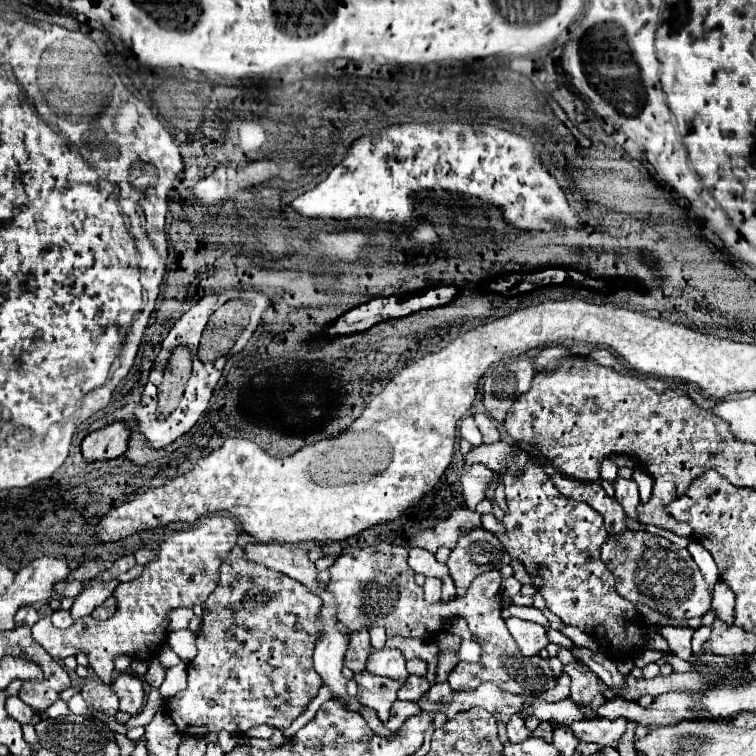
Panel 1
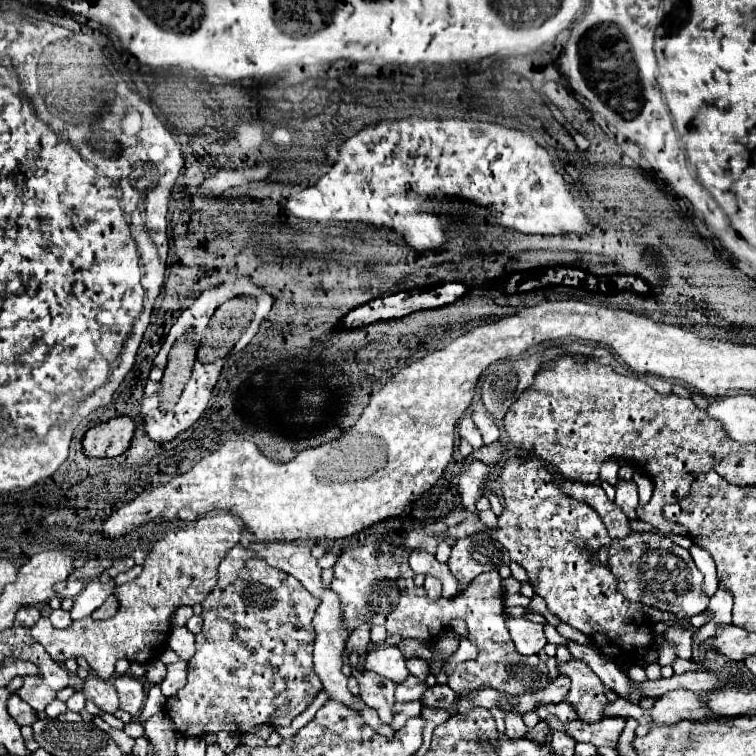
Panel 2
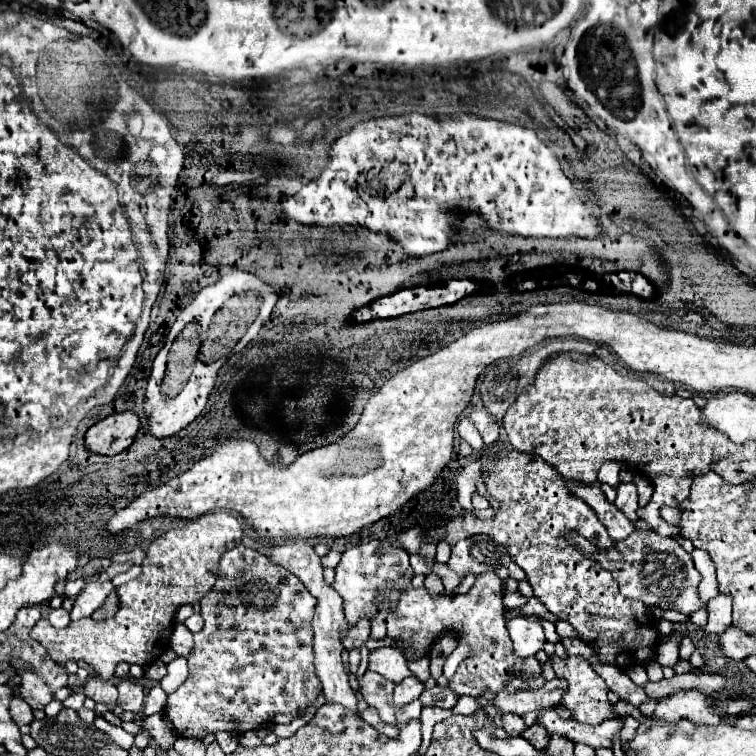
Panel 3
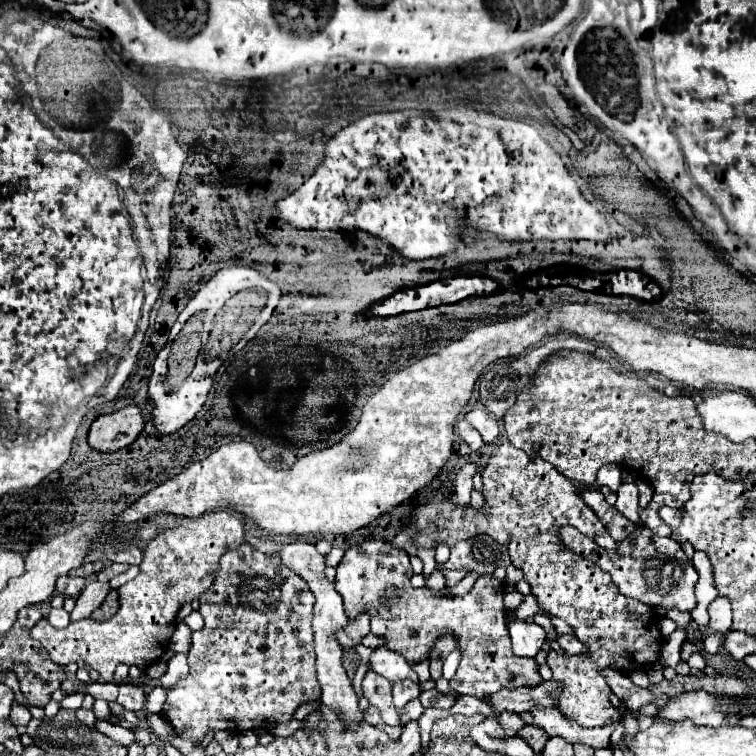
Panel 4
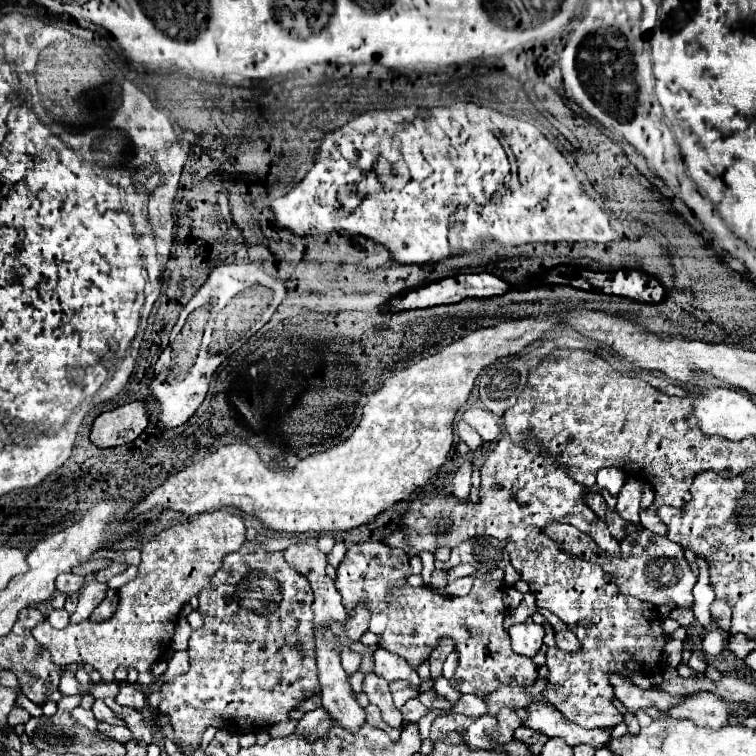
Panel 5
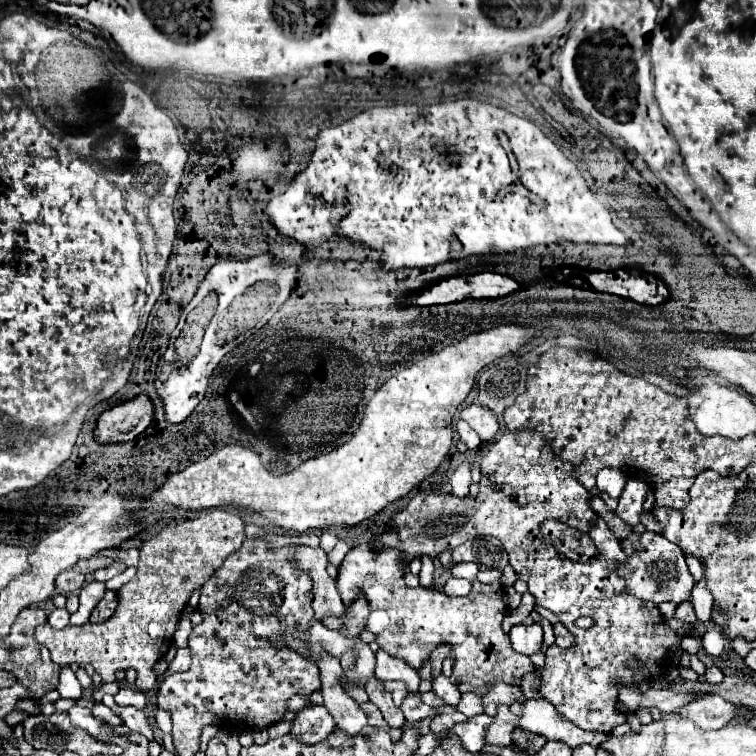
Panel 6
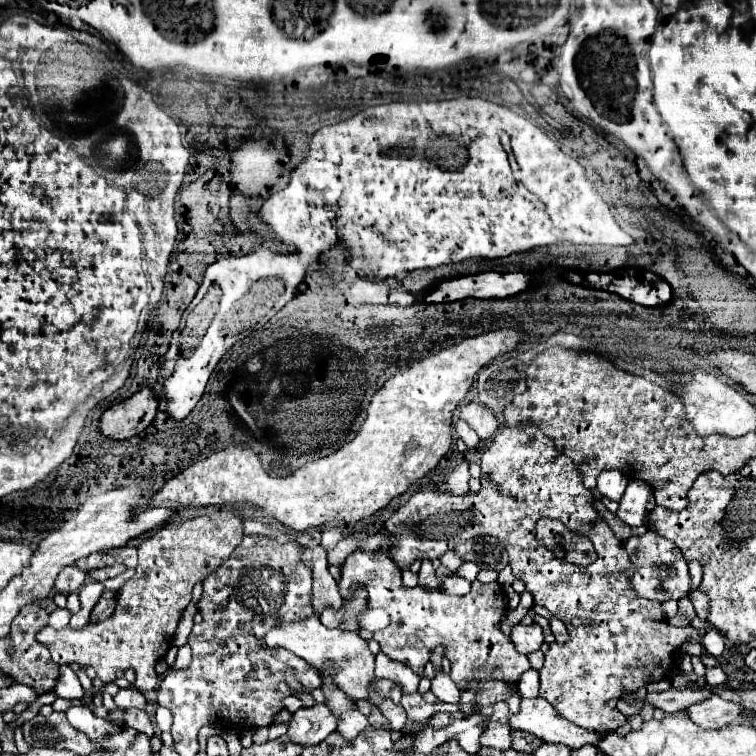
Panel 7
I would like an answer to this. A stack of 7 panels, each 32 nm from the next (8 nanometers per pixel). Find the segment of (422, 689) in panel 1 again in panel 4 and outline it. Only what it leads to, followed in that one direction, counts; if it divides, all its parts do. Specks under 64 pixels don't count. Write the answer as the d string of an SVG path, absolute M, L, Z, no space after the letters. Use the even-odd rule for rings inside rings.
M402 680L402 682L396 682L394 688L392 688L392 694L394 694L394 706L402 708L404 704L408 704L410 700L418 698L422 692L420 684L414 682L414 680Z

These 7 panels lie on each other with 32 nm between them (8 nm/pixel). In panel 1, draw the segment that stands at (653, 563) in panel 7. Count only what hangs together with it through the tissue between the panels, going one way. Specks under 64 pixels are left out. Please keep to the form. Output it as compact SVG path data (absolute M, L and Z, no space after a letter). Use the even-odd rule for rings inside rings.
M624 530L622 534L608 536L602 544L602 560L616 578L616 592L632 604L646 604L674 620L704 616L710 610L712 590L690 552L662 536L646 530Z

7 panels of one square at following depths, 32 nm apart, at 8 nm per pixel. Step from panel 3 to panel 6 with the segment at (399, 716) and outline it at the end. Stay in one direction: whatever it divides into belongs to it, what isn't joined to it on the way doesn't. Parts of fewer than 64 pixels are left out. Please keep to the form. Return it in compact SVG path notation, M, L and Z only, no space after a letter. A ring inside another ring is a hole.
M412 694L404 700L404 704L400 706L402 712L404 712L404 718L406 718L406 724L416 724L420 722L422 718L426 716L432 716L434 712L448 712L450 706L442 706L442 708L432 708L432 706L426 706L422 700L420 700L420 694Z

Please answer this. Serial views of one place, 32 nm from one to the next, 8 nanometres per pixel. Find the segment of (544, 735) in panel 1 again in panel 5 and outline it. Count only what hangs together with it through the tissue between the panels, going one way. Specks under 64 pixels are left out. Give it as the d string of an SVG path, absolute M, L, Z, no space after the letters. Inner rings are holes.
M528 726L518 728L514 732L514 738L520 740L520 742L524 742L534 754L540 754L542 748L544 748L544 744L548 742L548 736L542 736L540 732L532 732L532 730L528 730Z

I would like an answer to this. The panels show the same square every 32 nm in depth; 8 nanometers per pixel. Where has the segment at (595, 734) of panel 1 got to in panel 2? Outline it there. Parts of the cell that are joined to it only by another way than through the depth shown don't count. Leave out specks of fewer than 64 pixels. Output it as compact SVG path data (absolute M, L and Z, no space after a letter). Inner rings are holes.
M550 716L546 722L552 732L564 730L564 732L572 734L572 738L576 742L590 742L594 746L612 746L612 748L616 748L618 738L626 726L624 718L602 718L598 722L574 720L570 724L560 724L560 720Z

